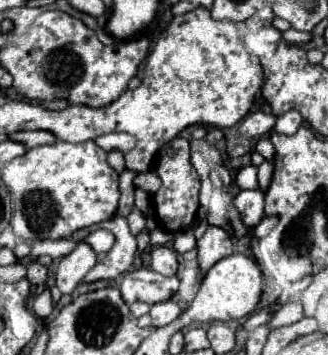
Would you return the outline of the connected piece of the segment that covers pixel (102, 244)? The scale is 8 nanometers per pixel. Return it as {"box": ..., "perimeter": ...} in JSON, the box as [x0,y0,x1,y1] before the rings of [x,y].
{"box":[83,228,113,252],"perimeter":[[[101,228],[95,230],[95,232],[91,232],[89,236],[85,236],[83,242],[87,242],[95,252],[107,252],[113,246],[111,234],[107,230],[101,230]]]}

